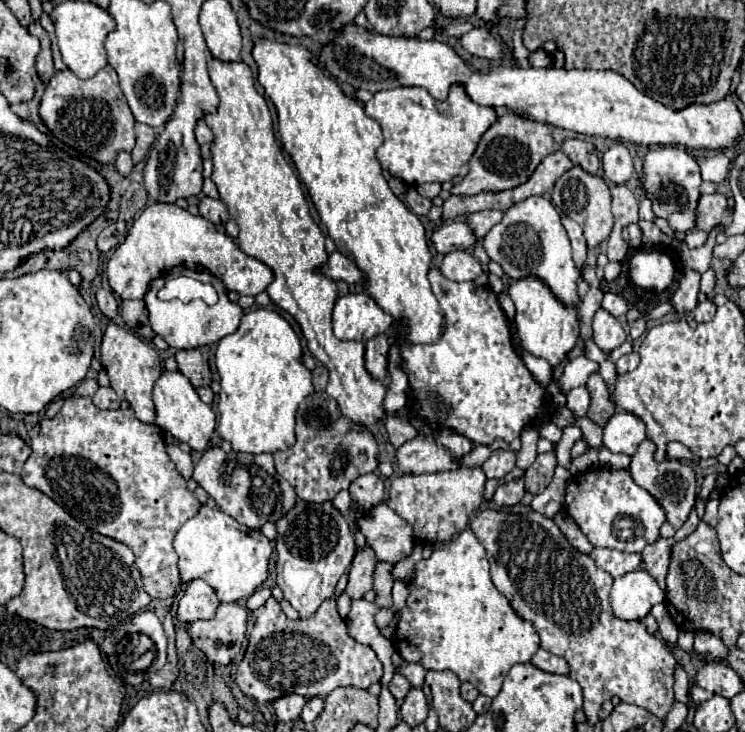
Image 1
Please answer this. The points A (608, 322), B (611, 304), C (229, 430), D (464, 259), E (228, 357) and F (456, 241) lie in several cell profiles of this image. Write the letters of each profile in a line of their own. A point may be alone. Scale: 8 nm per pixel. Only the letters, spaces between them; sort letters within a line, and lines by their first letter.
A
B
C E
D
F

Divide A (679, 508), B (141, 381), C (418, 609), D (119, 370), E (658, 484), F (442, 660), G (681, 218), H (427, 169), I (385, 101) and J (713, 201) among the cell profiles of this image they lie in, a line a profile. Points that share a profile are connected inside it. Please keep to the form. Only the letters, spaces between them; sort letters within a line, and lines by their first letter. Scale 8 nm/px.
A E
B D
C F
G
H I
J

